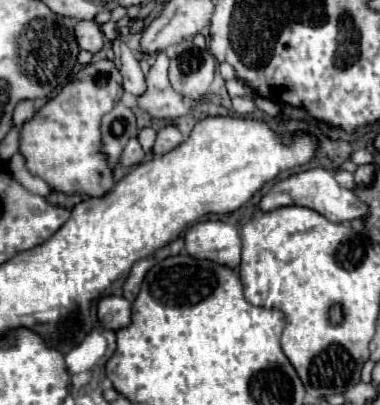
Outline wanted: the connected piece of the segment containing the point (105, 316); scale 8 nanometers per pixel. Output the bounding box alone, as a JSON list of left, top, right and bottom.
[97,296,131,330]

